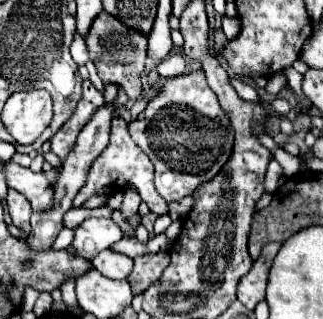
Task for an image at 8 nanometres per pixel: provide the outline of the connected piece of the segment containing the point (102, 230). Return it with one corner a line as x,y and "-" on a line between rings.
85,219
81,225
73,229
75,237
71,247
77,255
85,259
93,259
97,253
105,251
109,245
119,241
123,237
123,231
113,223
113,219

